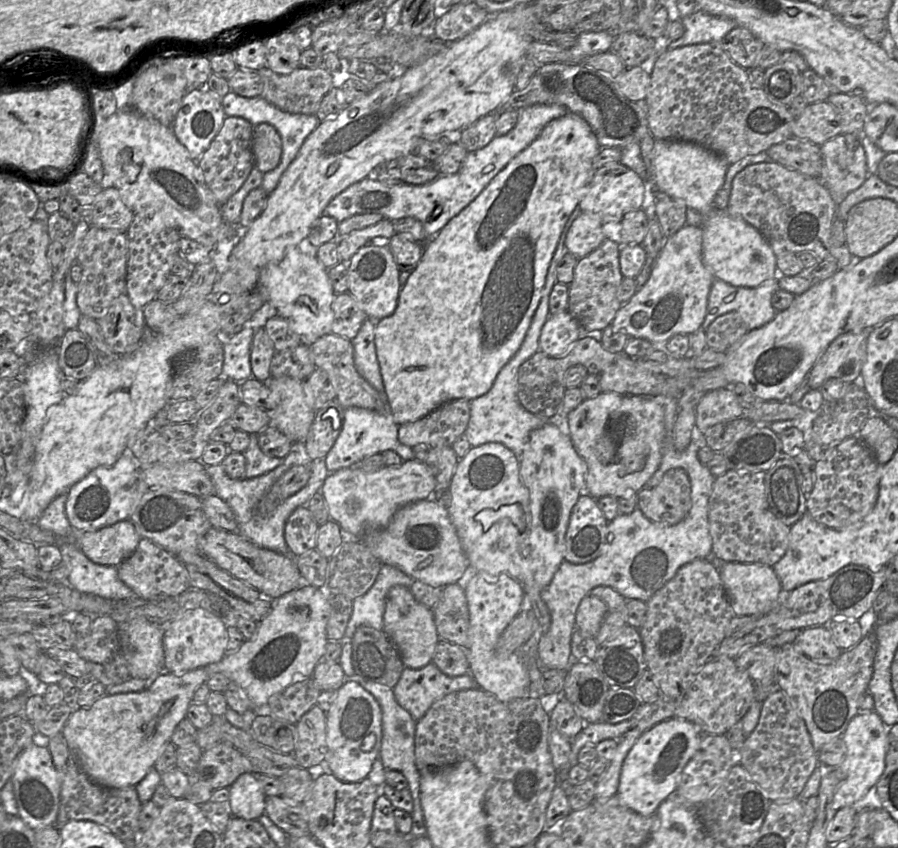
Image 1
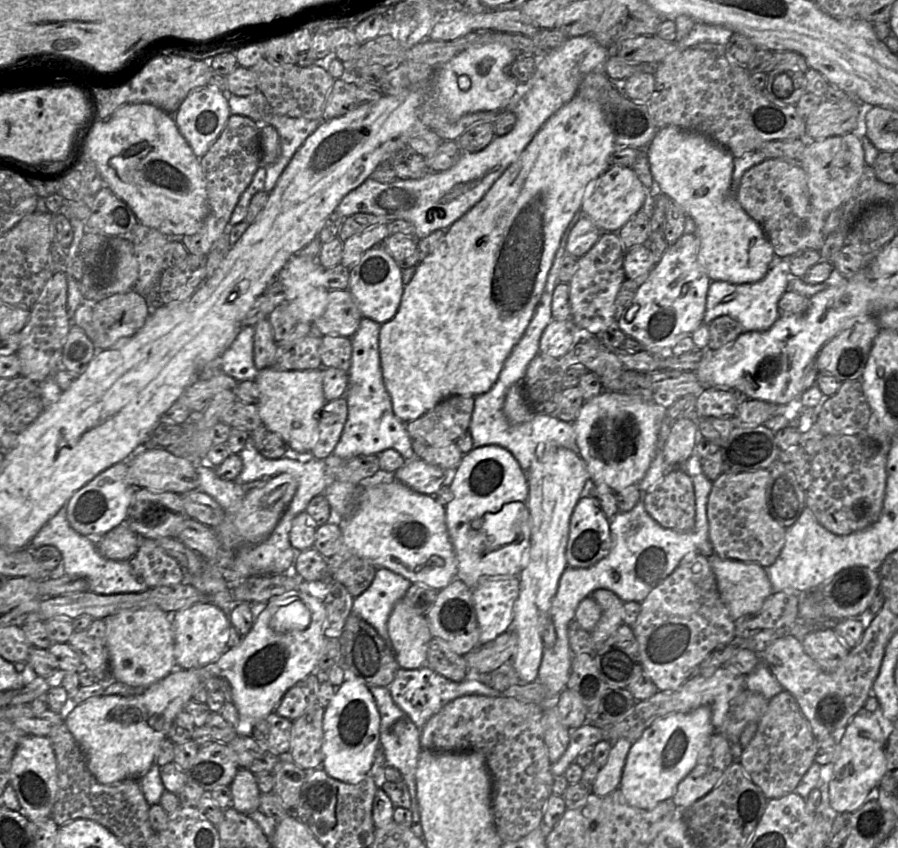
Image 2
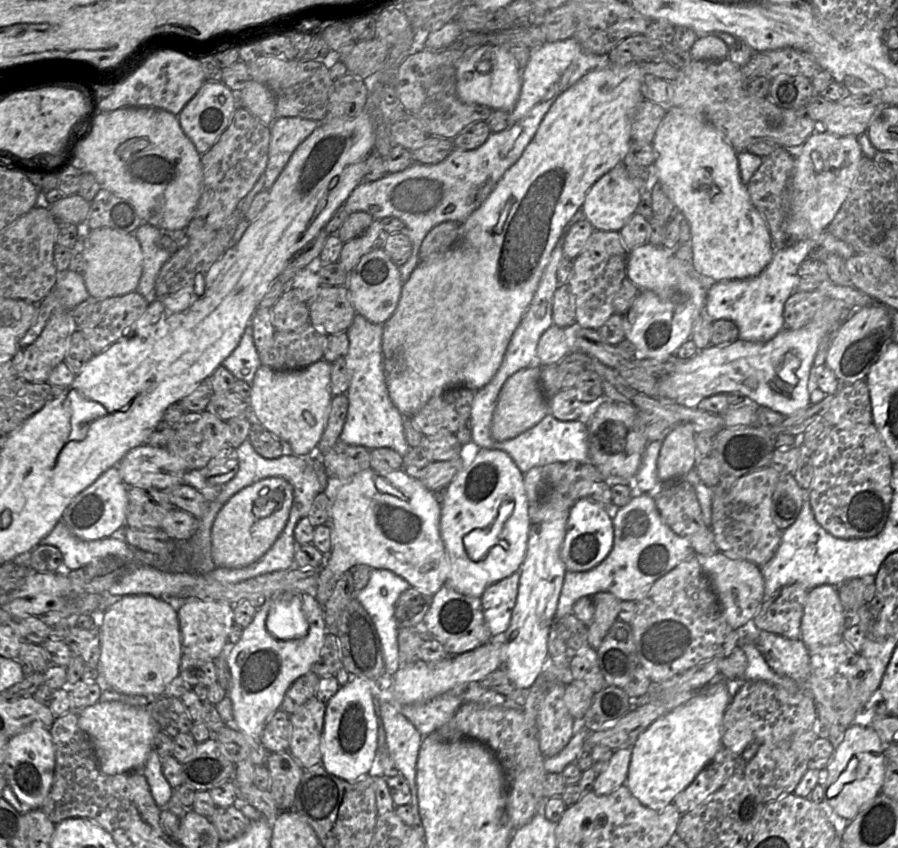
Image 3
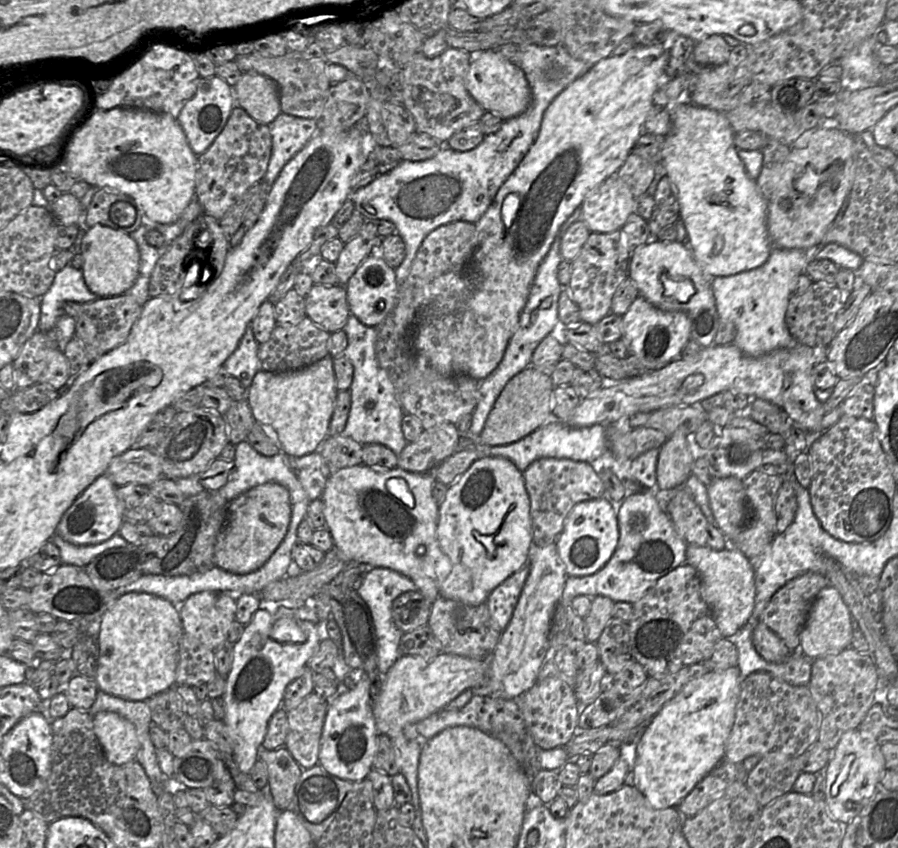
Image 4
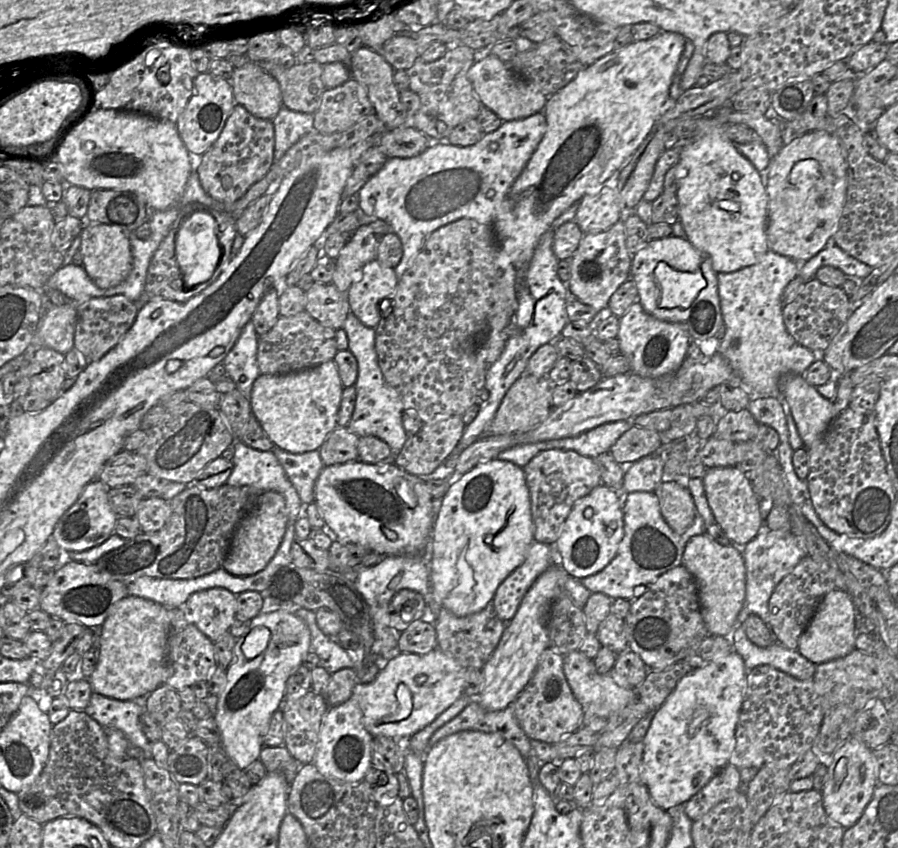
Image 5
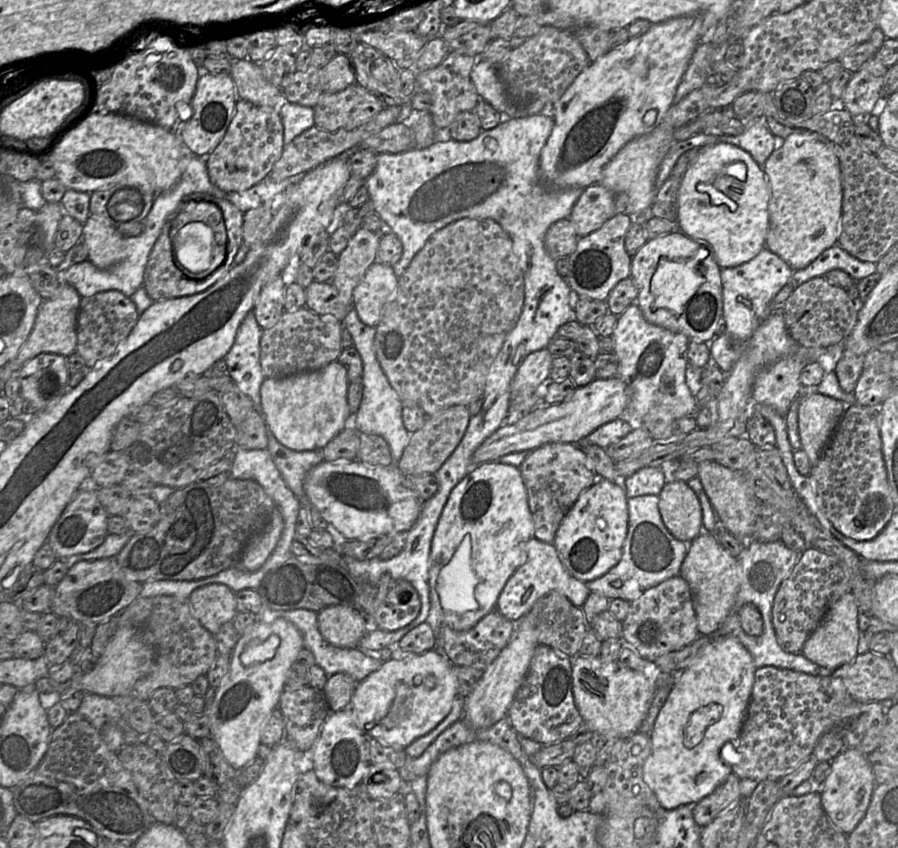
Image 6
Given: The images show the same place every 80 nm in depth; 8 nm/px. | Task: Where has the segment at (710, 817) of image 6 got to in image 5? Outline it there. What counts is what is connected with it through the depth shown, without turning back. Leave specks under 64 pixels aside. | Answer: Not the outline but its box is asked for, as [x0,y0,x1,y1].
[684,764,745,821]

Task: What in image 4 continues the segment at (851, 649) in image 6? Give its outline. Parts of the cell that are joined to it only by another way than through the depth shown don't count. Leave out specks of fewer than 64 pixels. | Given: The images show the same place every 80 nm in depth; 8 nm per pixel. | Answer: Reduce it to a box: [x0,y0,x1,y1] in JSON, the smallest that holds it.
[799,586,852,659]

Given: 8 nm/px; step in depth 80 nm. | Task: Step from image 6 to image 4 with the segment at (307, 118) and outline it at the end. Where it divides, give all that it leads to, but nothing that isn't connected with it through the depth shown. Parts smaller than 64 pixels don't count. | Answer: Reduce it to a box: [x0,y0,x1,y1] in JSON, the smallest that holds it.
[263,113,317,187]

